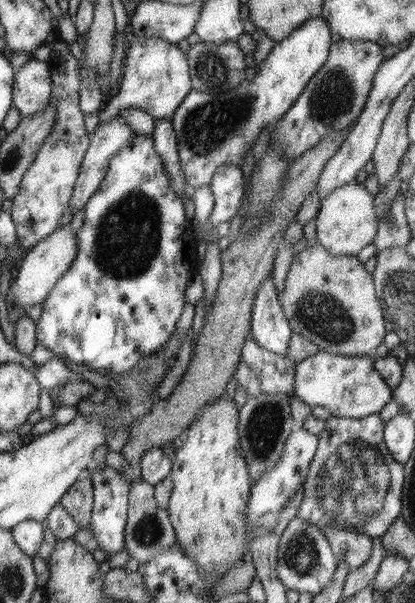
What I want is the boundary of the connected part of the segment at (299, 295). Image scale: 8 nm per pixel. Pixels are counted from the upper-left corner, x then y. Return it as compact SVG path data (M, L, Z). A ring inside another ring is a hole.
M317 241L294 256L280 298L281 306L293 333L310 338L320 349L341 356L373 357L386 335L384 311L374 284L372 275L357 257L333 257Z

